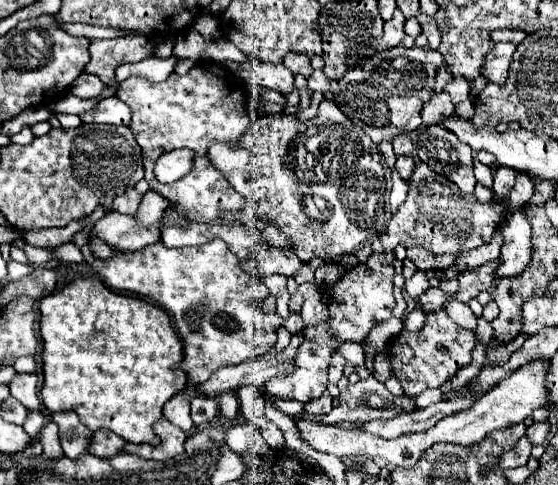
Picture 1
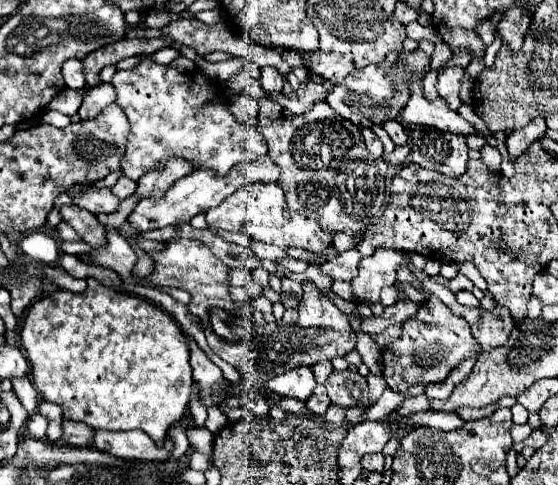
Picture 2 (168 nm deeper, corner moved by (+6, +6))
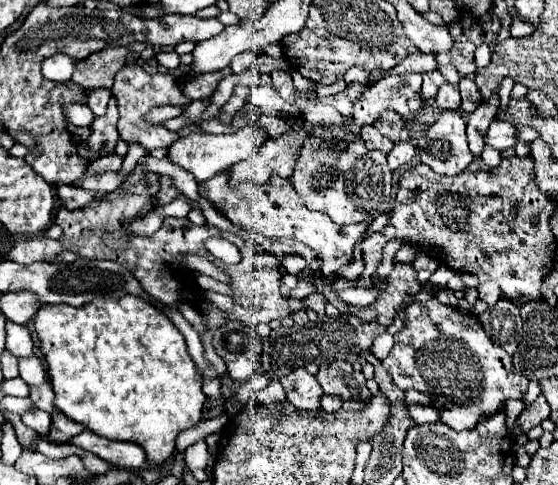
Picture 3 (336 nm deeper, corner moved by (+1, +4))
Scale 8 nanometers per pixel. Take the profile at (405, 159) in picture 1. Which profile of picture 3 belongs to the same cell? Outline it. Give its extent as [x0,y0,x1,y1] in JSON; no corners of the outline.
[387,142,416,170]

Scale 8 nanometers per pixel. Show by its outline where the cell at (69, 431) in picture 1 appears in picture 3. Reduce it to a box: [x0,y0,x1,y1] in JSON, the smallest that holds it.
[30,380,54,414]

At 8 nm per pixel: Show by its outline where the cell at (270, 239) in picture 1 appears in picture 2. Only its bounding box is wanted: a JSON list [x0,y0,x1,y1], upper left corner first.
[207,184,331,252]

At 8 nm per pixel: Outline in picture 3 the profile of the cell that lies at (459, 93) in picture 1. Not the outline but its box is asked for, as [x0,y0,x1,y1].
[436,84,460,110]

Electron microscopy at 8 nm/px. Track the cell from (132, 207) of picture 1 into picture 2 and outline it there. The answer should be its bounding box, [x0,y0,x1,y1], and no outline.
[73,188,121,214]

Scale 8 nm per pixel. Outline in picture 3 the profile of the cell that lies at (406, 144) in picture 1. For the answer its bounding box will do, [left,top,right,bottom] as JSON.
[374,112,408,142]

